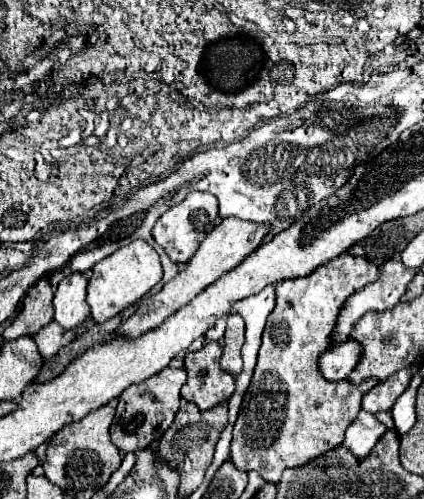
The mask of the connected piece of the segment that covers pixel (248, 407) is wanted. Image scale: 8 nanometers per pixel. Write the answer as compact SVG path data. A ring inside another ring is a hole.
M342 253L334 261L320 265L314 273L288 279L276 283L276 307L268 317L262 345L258 353L258 365L254 369L252 383L244 395L238 421L234 425L234 439L232 439L232 461L240 471L256 471L266 481L278 483L282 471L288 467L304 465L306 461L336 449L342 443L346 427L354 421L358 411L362 409L362 397L378 383L376 379L364 381L362 385L352 385L346 379L338 383L328 383L318 373L318 357L330 347L330 333L336 325L336 315L342 309L344 301L358 291L362 285L378 279L378 267L364 257L354 257L350 253Z

